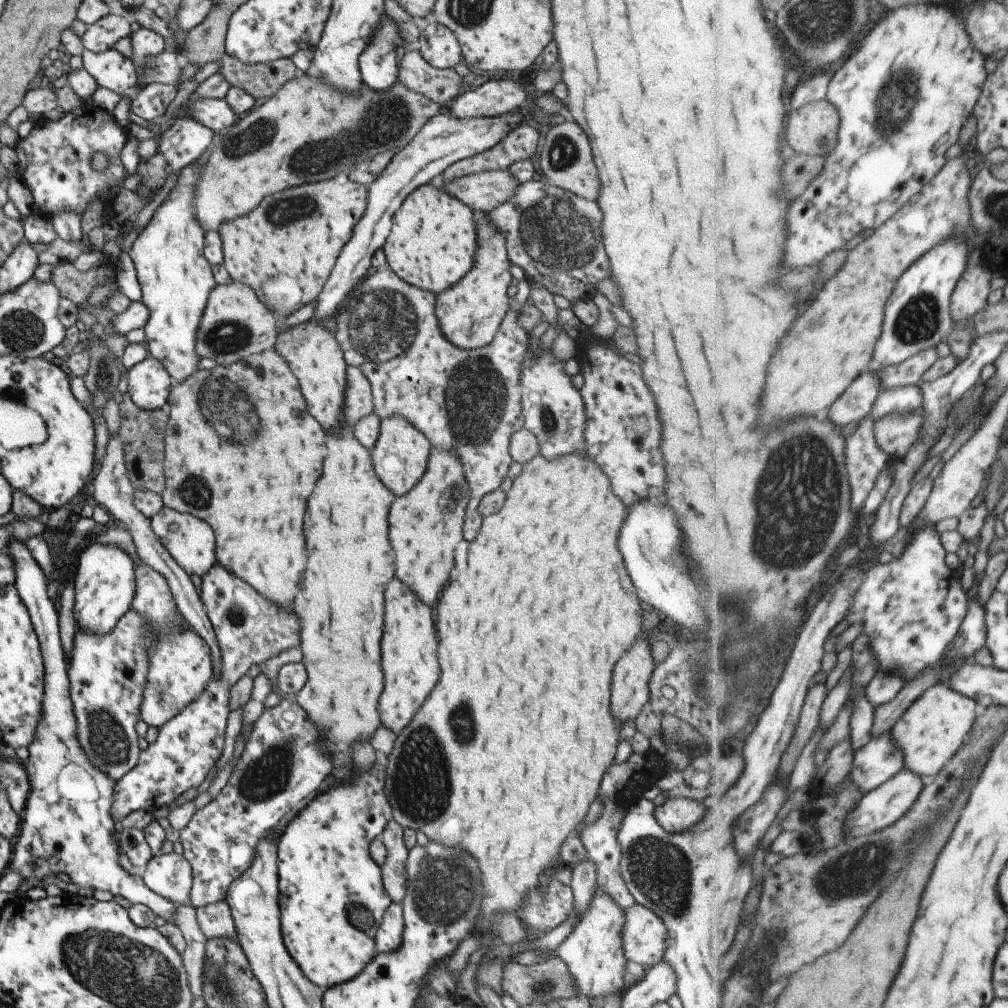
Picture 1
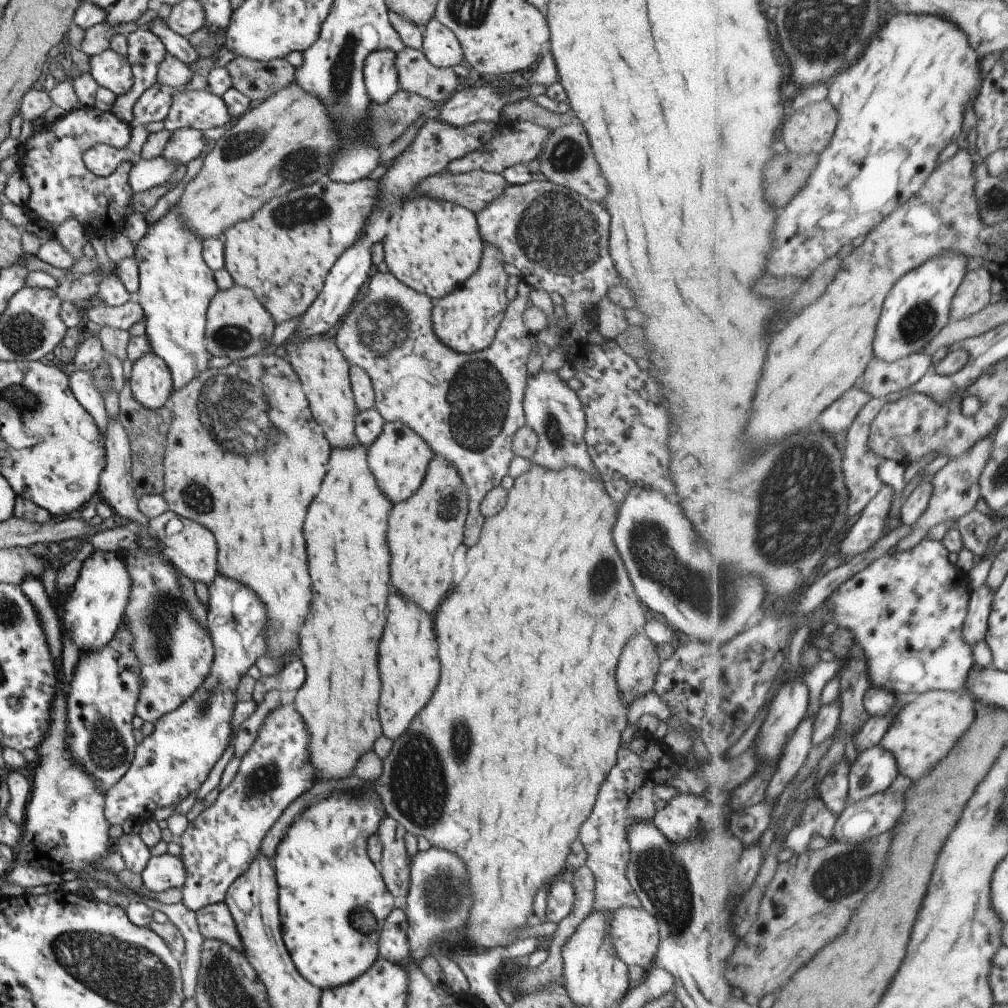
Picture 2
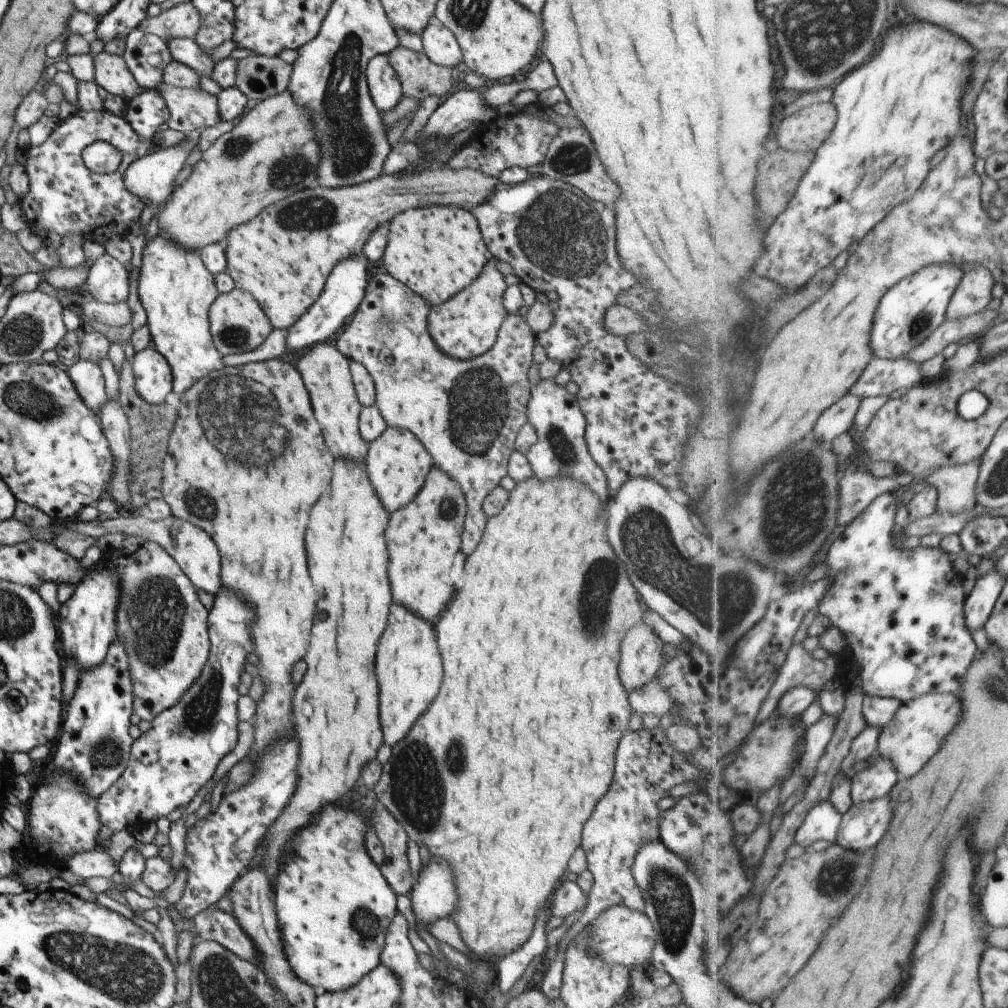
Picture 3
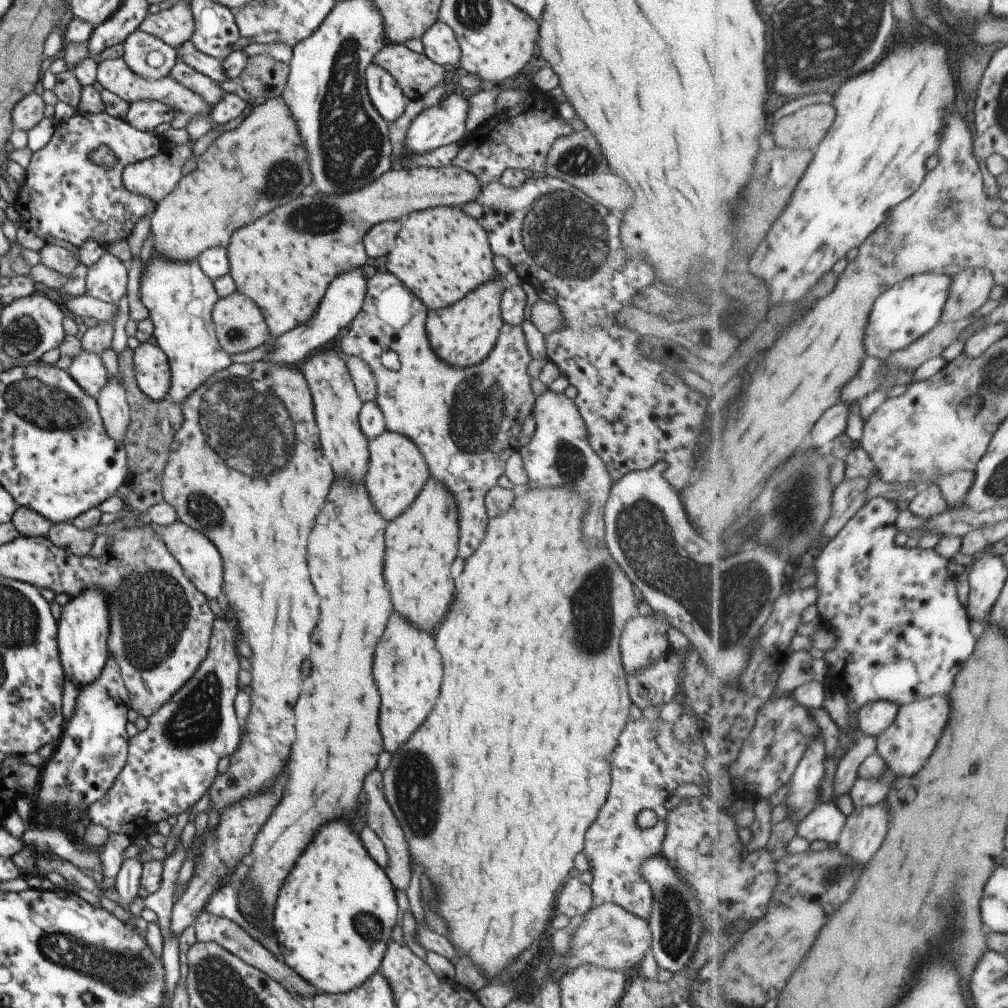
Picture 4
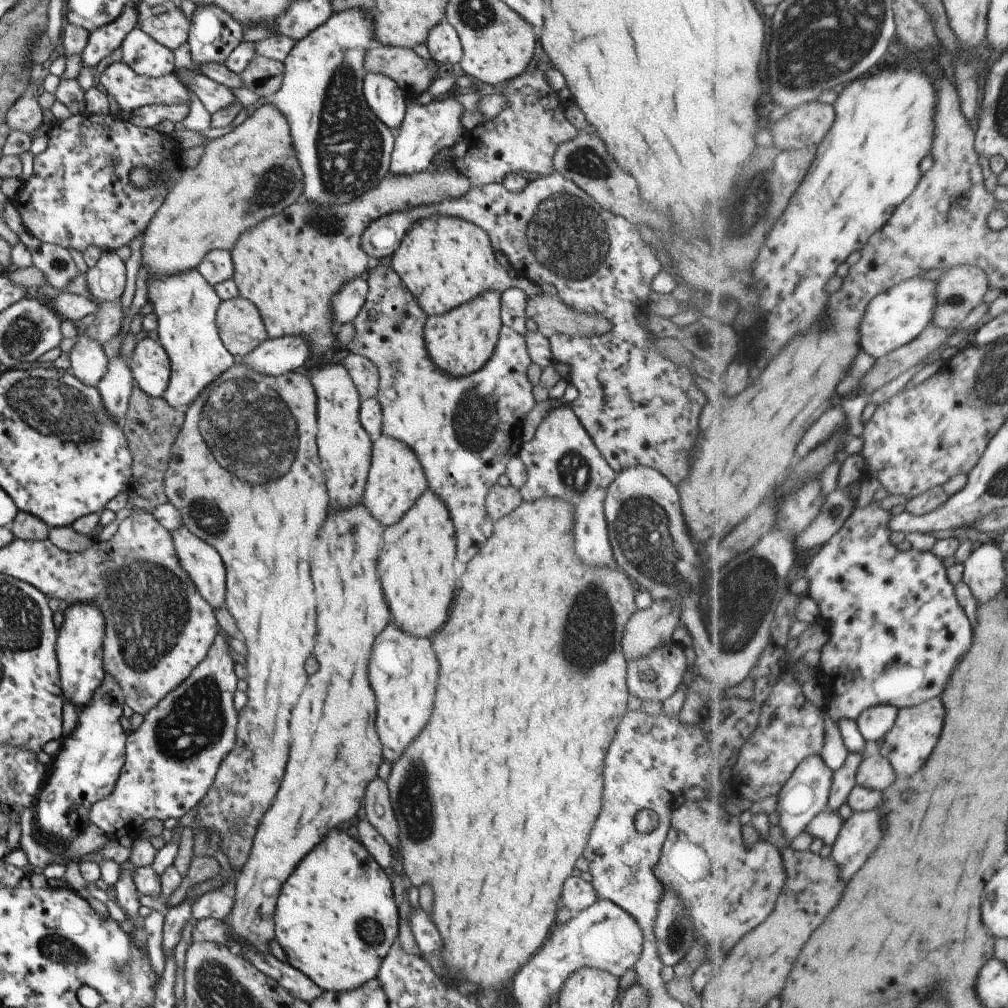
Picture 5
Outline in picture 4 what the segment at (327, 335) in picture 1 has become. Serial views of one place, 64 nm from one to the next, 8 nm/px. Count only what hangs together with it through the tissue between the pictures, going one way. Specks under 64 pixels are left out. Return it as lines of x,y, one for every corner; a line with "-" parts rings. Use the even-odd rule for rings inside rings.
325,347
318,354
314,352
312,357
306,358
299,369
312,393
320,446
332,464
336,480
348,480
352,484
364,482
370,456
369,440
359,425
359,412
364,402
358,396
346,362
333,349

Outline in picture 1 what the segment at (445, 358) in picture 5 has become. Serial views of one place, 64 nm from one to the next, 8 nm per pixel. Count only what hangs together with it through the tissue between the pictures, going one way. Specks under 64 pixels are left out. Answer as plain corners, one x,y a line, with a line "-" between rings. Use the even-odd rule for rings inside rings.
474,213
474,220
476,220
476,258
474,264
470,268
468,274
464,274
454,286
450,286
446,290
442,290
437,295
435,302
435,314
440,324
440,330
444,334
444,338
448,342
452,342
454,346
461,349
478,349
488,346
494,340
495,334
500,328
502,320
506,318
508,309
510,308
510,296
508,295
508,288
510,288
512,275
510,268
513,265
508,260
506,240
500,232
496,232
494,224
486,222
486,213

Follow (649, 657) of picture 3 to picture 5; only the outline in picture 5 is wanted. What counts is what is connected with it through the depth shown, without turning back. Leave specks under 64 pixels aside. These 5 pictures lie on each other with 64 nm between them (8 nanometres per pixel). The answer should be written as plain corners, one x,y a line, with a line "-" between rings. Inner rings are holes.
672,600
652,601
649,608
637,610
629,618
623,635
622,647
626,662
630,659
634,660
637,657
646,656
656,648
668,646
672,642
672,632
680,625
678,620
680,620
680,608

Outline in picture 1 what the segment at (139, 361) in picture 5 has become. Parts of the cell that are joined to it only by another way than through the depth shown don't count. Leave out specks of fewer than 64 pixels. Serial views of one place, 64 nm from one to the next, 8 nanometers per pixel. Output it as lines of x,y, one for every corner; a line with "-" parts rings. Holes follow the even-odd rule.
150,355
128,370
127,381
127,393
142,411
164,406
174,384
162,362

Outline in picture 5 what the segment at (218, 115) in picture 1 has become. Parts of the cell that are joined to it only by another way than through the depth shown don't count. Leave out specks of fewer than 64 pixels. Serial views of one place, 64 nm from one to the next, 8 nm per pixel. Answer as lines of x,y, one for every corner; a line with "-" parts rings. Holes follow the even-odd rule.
120,61
114,62
110,66
106,65
106,70
98,75
112,103
116,100
116,104
120,106
120,117
128,121
130,116
134,114
134,110
140,108
140,106
186,104
190,102
187,88
178,80
174,72
158,78
147,77
146,75
136,74
126,63

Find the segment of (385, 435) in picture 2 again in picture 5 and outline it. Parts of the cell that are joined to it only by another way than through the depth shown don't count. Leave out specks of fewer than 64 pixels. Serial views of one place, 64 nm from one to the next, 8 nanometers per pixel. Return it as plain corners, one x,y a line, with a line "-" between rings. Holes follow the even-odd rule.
385,435
374,440
371,468
362,499
374,520
378,520
382,526
398,524
428,488
419,459
412,453
412,450

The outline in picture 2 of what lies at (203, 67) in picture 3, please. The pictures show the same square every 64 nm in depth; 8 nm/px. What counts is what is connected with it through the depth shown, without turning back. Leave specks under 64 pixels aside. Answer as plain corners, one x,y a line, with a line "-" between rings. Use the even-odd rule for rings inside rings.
158,17
151,20
147,28
153,33
156,33
156,36
162,40
167,52
170,52
172,56
175,56
176,59
181,60
189,67
200,59
198,52
190,46
187,37
182,37
180,34
176,34
176,32
170,30
170,28
164,24
162,18

